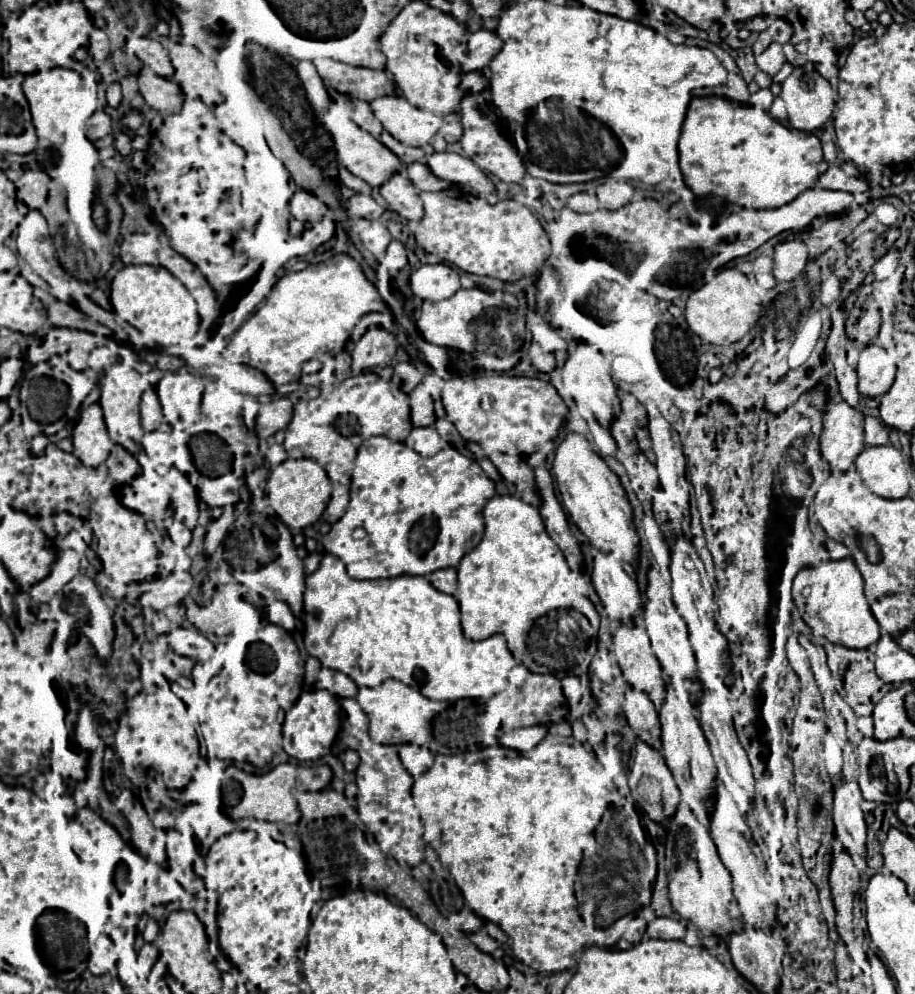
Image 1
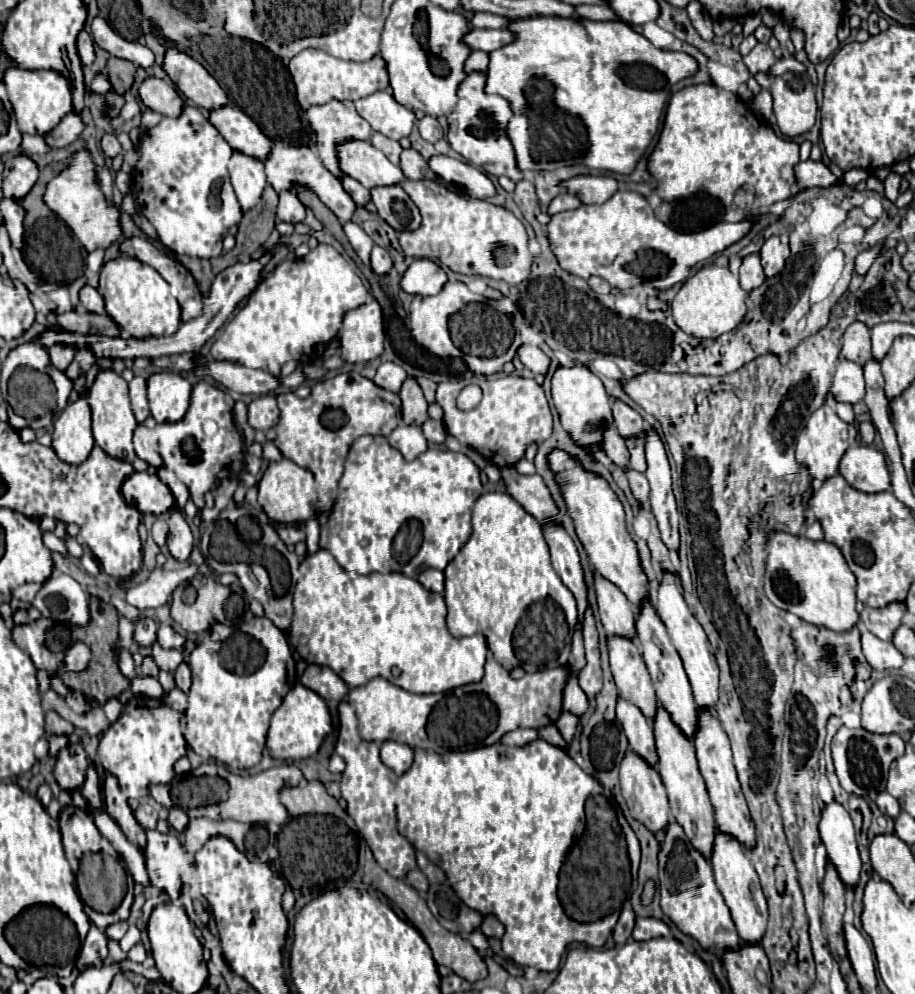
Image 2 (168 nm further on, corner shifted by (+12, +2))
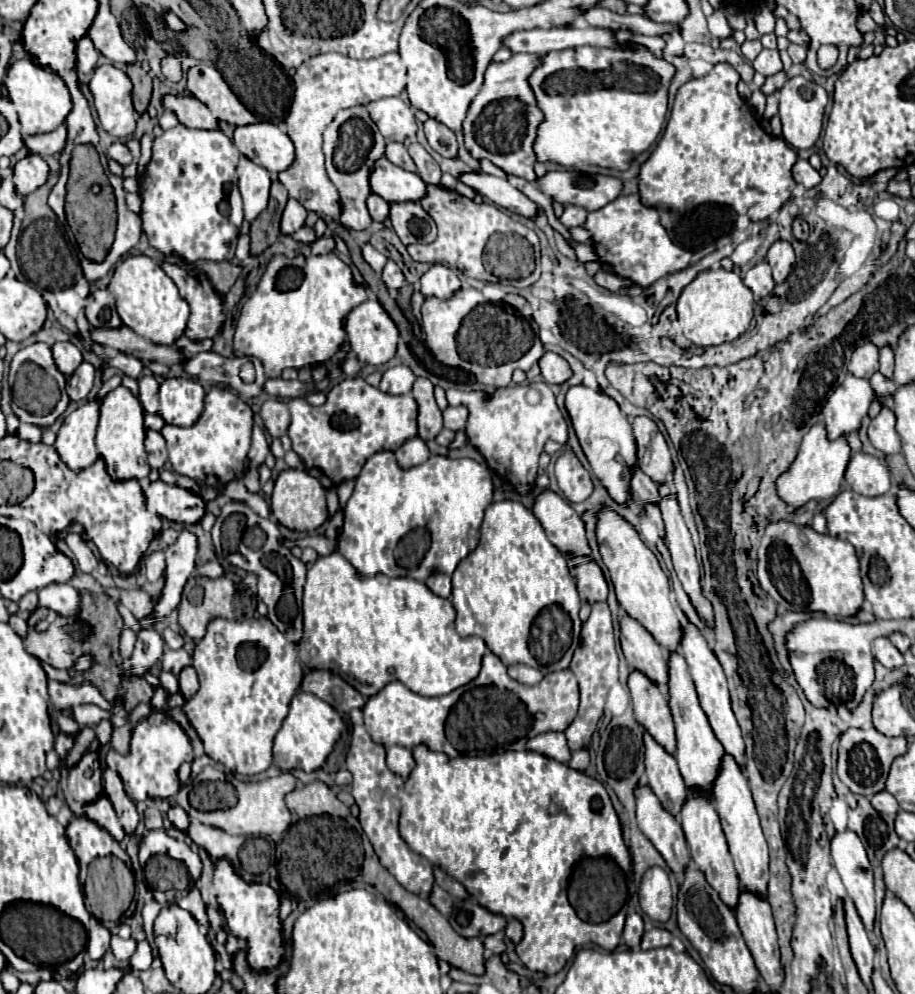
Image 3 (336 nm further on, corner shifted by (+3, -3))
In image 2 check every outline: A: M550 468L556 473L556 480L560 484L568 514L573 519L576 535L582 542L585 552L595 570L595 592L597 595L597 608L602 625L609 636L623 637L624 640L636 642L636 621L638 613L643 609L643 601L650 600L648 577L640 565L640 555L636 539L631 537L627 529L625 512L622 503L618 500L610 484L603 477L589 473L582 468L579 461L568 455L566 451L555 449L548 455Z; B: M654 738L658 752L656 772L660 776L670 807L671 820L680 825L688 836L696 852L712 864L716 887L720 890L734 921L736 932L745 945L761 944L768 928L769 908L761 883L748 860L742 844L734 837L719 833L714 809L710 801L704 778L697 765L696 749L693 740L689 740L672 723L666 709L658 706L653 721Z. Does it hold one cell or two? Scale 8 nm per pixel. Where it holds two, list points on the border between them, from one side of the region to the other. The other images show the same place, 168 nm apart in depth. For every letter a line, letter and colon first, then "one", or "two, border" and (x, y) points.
A: two, border (595, 574), (599, 574), (609, 580), (624, 595), (637, 613)
B: two, border (718, 831), (713, 840), (710, 860)

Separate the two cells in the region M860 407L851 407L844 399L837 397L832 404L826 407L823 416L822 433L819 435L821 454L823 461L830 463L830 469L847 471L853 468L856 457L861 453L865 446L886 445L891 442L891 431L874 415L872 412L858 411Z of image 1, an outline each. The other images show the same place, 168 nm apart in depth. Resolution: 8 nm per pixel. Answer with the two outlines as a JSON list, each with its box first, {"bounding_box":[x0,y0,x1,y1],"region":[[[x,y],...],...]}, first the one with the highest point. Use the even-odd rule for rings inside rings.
[{"bounding_box":[819,397,865,469],"region":[[[837,397],[824,411],[819,449],[824,463],[830,463],[830,469],[853,468],[856,457],[865,447],[862,432],[865,413],[859,409]]]},{"bounding_box":[863,412,891,446],"region":[[[866,412],[863,422],[863,438],[865,446],[879,446],[886,445],[891,442],[888,435],[891,437],[891,431],[874,415],[869,415],[872,412]]]}]

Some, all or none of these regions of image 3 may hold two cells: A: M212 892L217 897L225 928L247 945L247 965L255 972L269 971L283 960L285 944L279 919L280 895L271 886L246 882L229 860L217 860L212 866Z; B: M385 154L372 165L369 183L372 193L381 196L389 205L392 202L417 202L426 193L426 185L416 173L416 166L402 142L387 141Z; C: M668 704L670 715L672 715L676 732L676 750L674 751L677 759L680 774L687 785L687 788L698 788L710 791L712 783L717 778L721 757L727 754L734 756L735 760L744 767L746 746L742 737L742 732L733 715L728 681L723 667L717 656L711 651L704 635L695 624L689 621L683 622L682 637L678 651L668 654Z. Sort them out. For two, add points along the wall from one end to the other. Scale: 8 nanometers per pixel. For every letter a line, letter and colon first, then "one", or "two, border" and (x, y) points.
A: one
B: two, border (384, 156), (404, 169), (415, 171)
C: two, border (679, 650), (679, 653), (686, 661), (700, 707), (709, 722), (712, 732), (725, 752)

